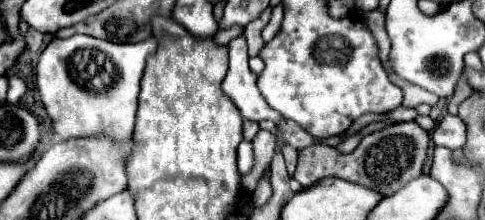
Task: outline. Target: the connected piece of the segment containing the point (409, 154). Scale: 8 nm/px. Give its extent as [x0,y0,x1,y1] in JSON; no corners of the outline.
[293,122,429,196]

